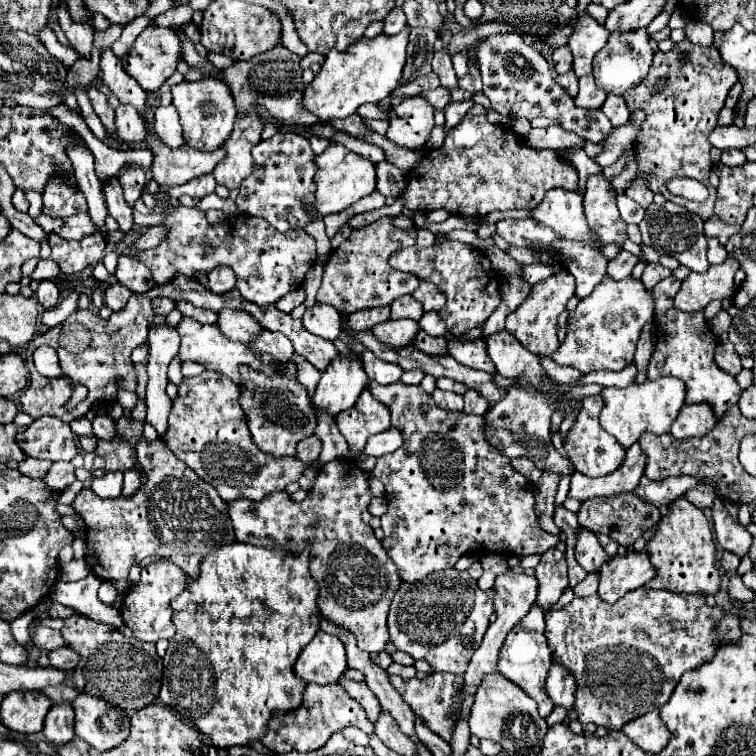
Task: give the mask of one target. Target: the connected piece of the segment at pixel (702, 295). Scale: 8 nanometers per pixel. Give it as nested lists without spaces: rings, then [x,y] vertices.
[[[728,254],[722,264],[712,264],[706,274],[688,274],[674,298],[674,306],[684,312],[696,312],[706,308],[712,300],[730,298],[738,268],[738,260]]]

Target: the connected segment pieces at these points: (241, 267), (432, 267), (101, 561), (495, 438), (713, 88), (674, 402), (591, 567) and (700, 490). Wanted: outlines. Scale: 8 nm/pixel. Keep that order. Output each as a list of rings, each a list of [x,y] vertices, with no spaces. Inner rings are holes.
[[[166,206],[164,210],[168,212],[164,220],[168,236],[156,248],[132,252],[134,258],[150,268],[156,284],[164,284],[176,274],[190,278],[196,272],[208,274],[214,266],[226,264],[236,274],[236,288],[240,290],[242,298],[258,306],[270,306],[288,292],[298,290],[304,282],[306,272],[318,258],[316,240],[304,230],[290,230],[282,234],[262,218],[254,216],[234,216],[218,226],[212,226],[208,224],[204,212],[198,208]]]
[[[446,240],[442,246],[434,244],[428,248],[420,248],[420,246],[402,248],[390,256],[390,266],[402,272],[406,270],[420,280],[434,282],[438,288],[446,292],[448,300],[446,306],[440,310],[440,316],[446,322],[448,332],[454,336],[468,332],[478,322],[484,322],[500,302],[498,274],[490,268],[490,260],[486,258],[486,254],[470,244]]]
[[[140,438],[138,458],[144,466],[146,482],[134,496],[100,498],[90,488],[84,488],[72,502],[72,508],[86,524],[88,568],[100,580],[118,580],[128,578],[134,564],[140,564],[152,554],[160,554],[178,564],[188,578],[198,578],[198,564],[206,552],[236,540],[226,502],[218,498],[214,486],[202,482],[194,470],[174,458],[164,442],[146,442]]]
[[[510,386],[506,390],[506,398],[502,398],[502,402],[496,402],[484,414],[486,442],[490,442],[490,446],[494,446],[498,452],[506,454],[510,460],[526,456],[542,472],[556,472],[558,476],[572,476],[574,466],[554,448],[550,440],[552,412],[554,412],[554,404],[548,392],[534,390],[534,386],[526,386],[526,388]]]
[[[682,40],[670,52],[656,52],[648,76],[634,90],[628,90],[624,94],[630,114],[636,108],[642,108],[646,112],[646,120],[642,122],[642,130],[638,130],[636,138],[638,170],[648,176],[650,188],[654,192],[660,192],[668,200],[686,206],[690,212],[698,214],[704,220],[710,218],[716,202],[716,188],[712,188],[708,182],[708,174],[712,170],[708,132],[714,130],[728,90],[736,82],[738,74],[734,74],[732,66],[726,66],[722,62],[716,48],[702,48],[692,44],[690,40]],[[660,76],[666,76],[668,82],[660,94],[652,94],[652,88]],[[672,176],[694,176],[698,182],[708,186],[710,196],[704,202],[692,202],[670,194],[666,182],[670,182]]]
[[[656,378],[646,380],[644,384],[630,384],[628,388],[604,388],[602,390],[604,408],[600,412],[600,424],[608,430],[624,448],[630,448],[642,432],[666,434],[676,420],[684,398],[686,398],[686,384],[678,378]]]
[[[578,528],[574,556],[588,572],[600,570],[600,566],[608,560],[608,554],[602,550],[596,534],[586,530],[586,528]]]
[[[698,484],[694,490],[690,490],[690,494],[686,494],[686,498],[690,498],[690,502],[694,502],[694,506],[700,510],[708,510],[716,500],[716,492],[708,484]]]

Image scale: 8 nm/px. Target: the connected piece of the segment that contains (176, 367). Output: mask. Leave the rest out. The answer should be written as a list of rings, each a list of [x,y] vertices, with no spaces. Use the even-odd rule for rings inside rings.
[[[176,356],[176,358],[170,362],[170,366],[168,366],[168,380],[170,380],[170,382],[174,382],[176,386],[182,382],[180,366],[182,366],[182,362],[180,362],[180,358],[178,358],[178,356]]]

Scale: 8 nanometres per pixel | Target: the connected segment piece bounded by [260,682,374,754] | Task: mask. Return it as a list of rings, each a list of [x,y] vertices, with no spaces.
[[[338,682],[326,684],[326,686],[306,684],[302,704],[296,710],[286,712],[286,714],[274,712],[268,722],[268,732],[260,742],[274,754],[286,754],[292,750],[312,752],[324,746],[336,730],[342,730],[346,726],[358,726],[366,734],[374,732],[374,726],[368,722],[362,706],[354,698],[350,698],[350,694],[346,694],[346,690],[338,686]]]

